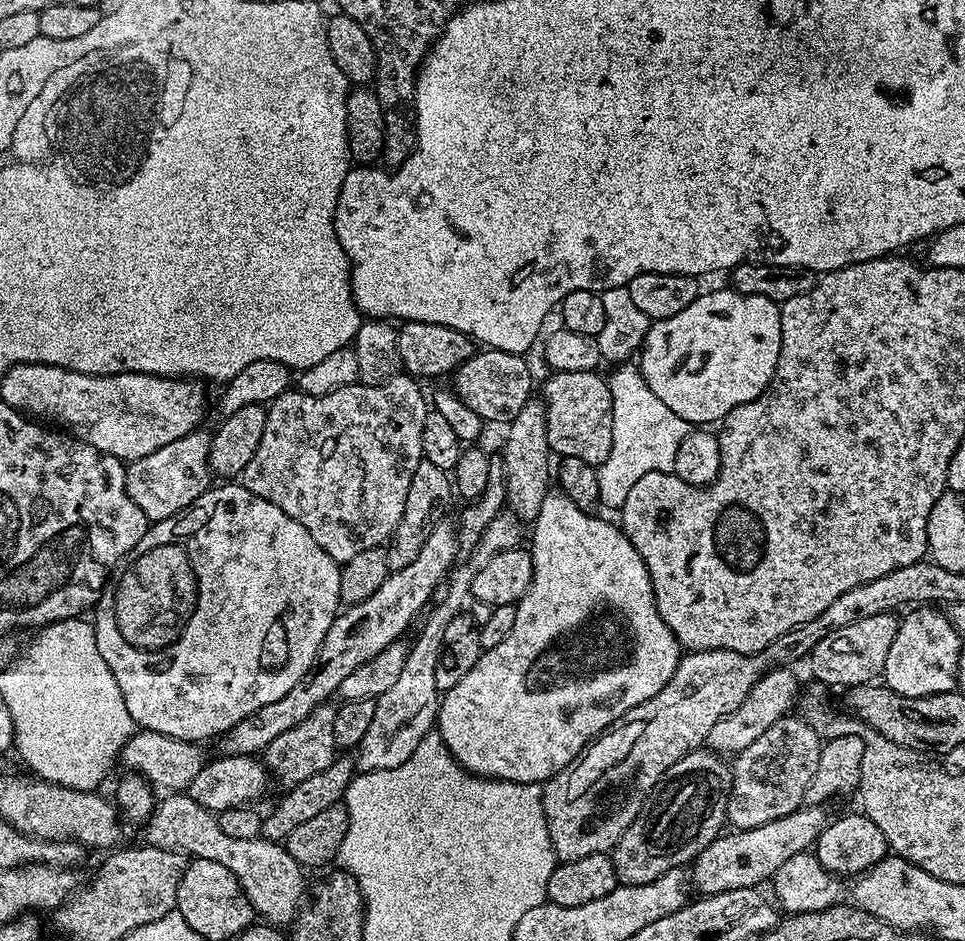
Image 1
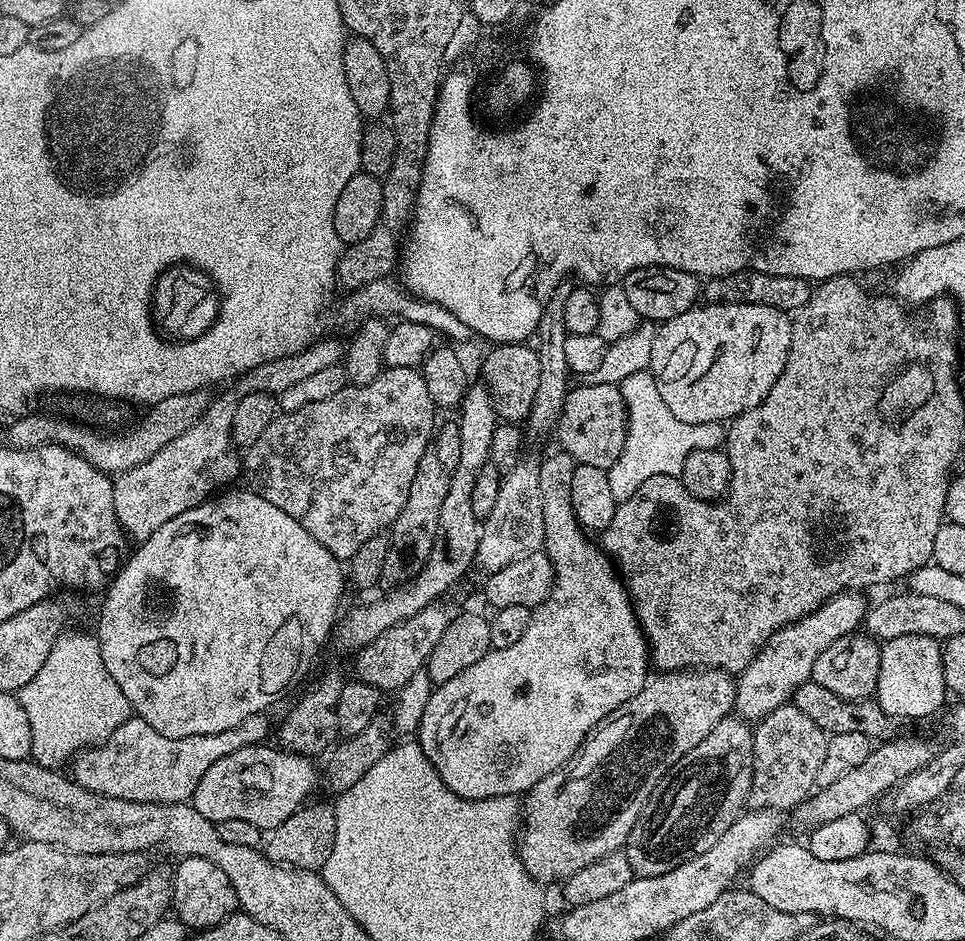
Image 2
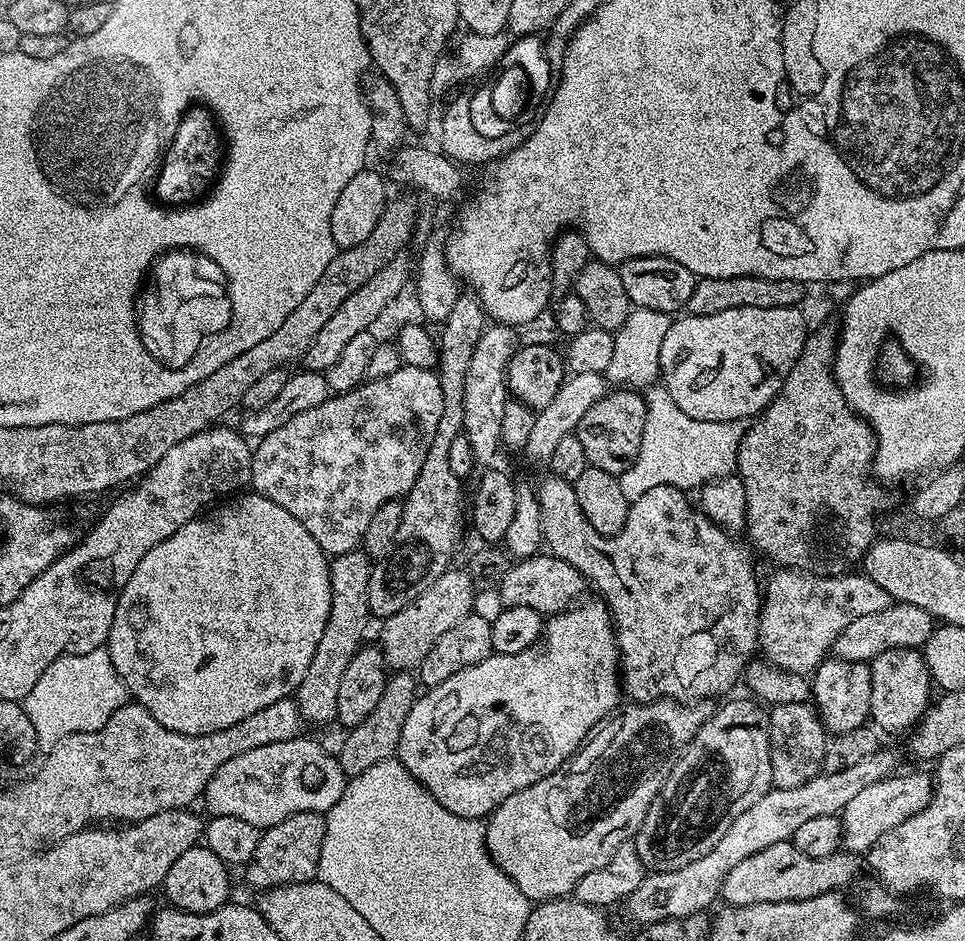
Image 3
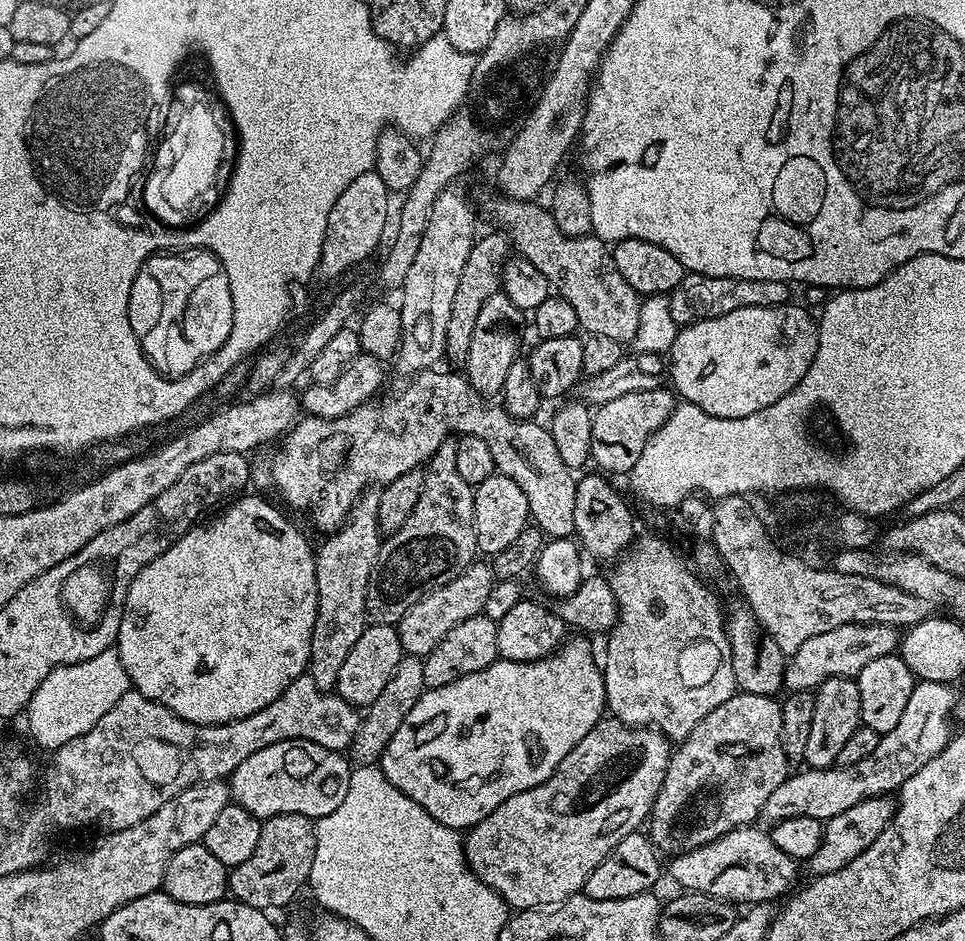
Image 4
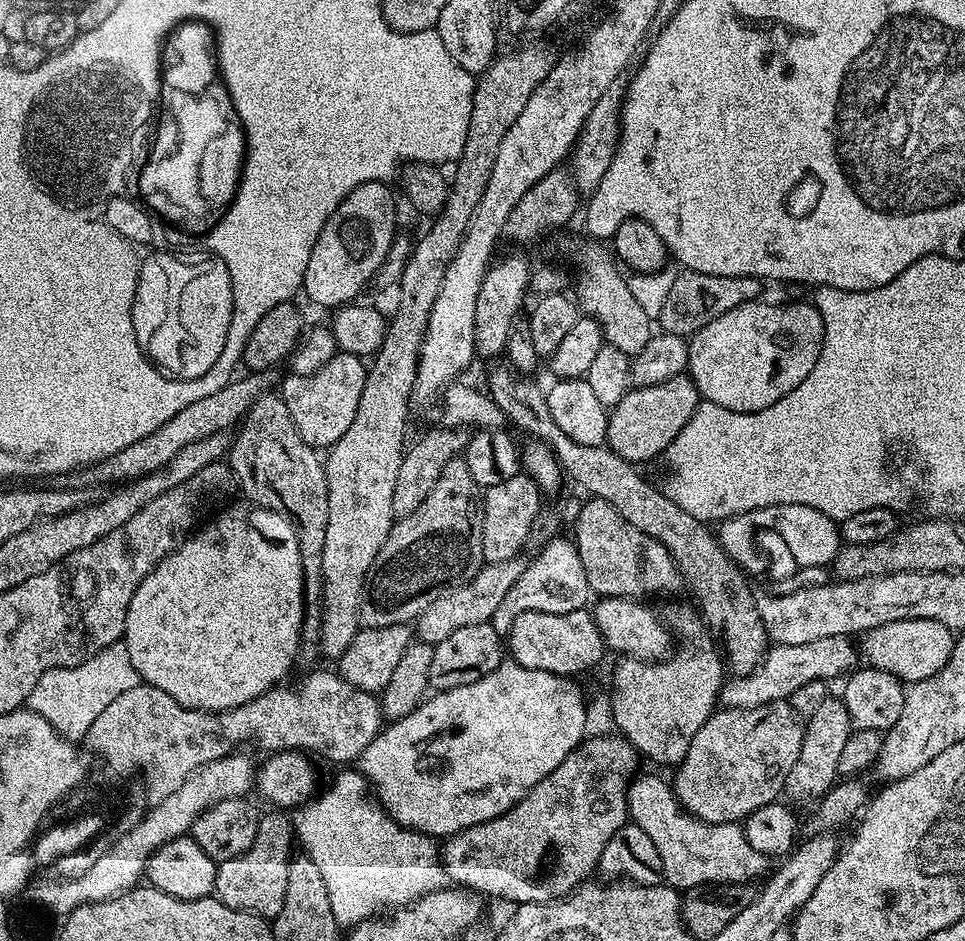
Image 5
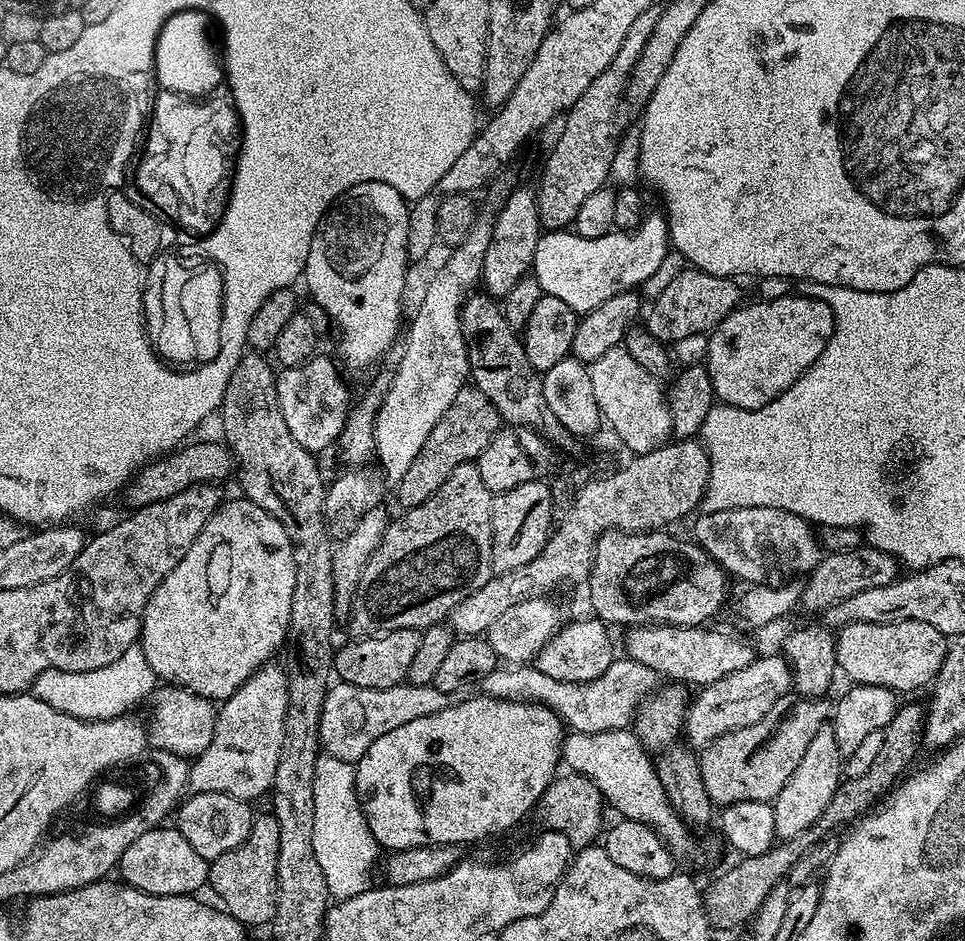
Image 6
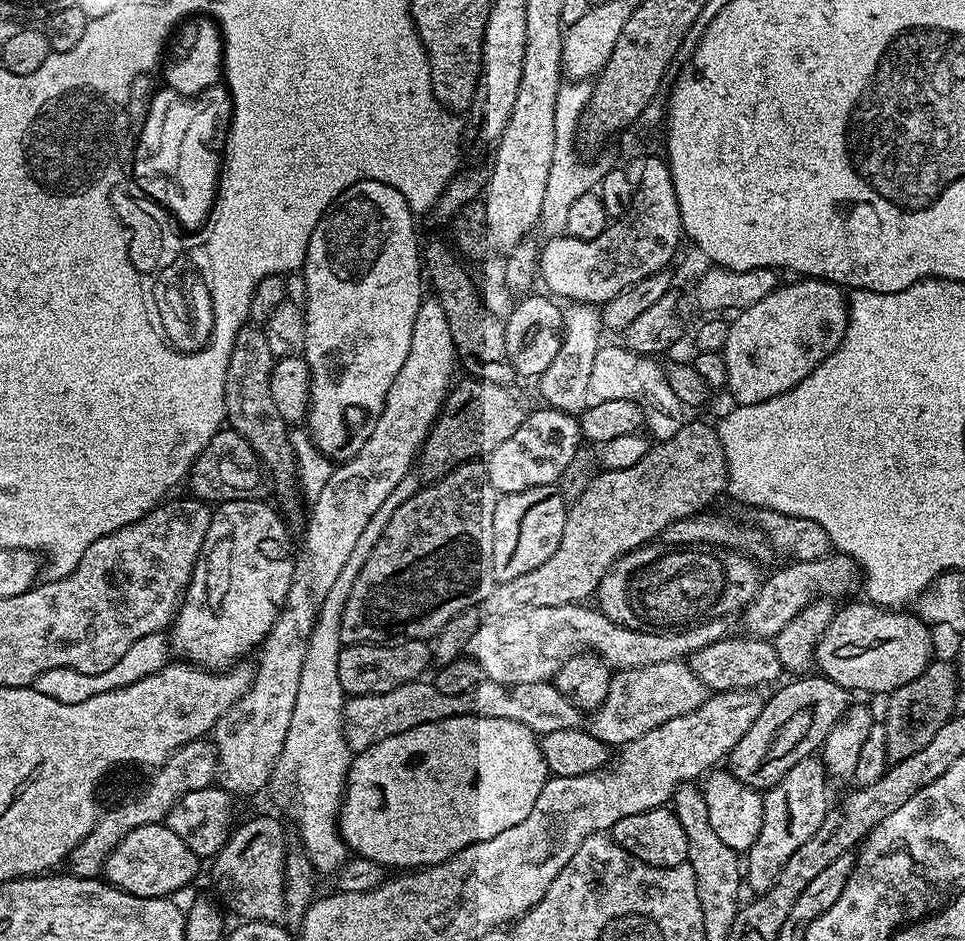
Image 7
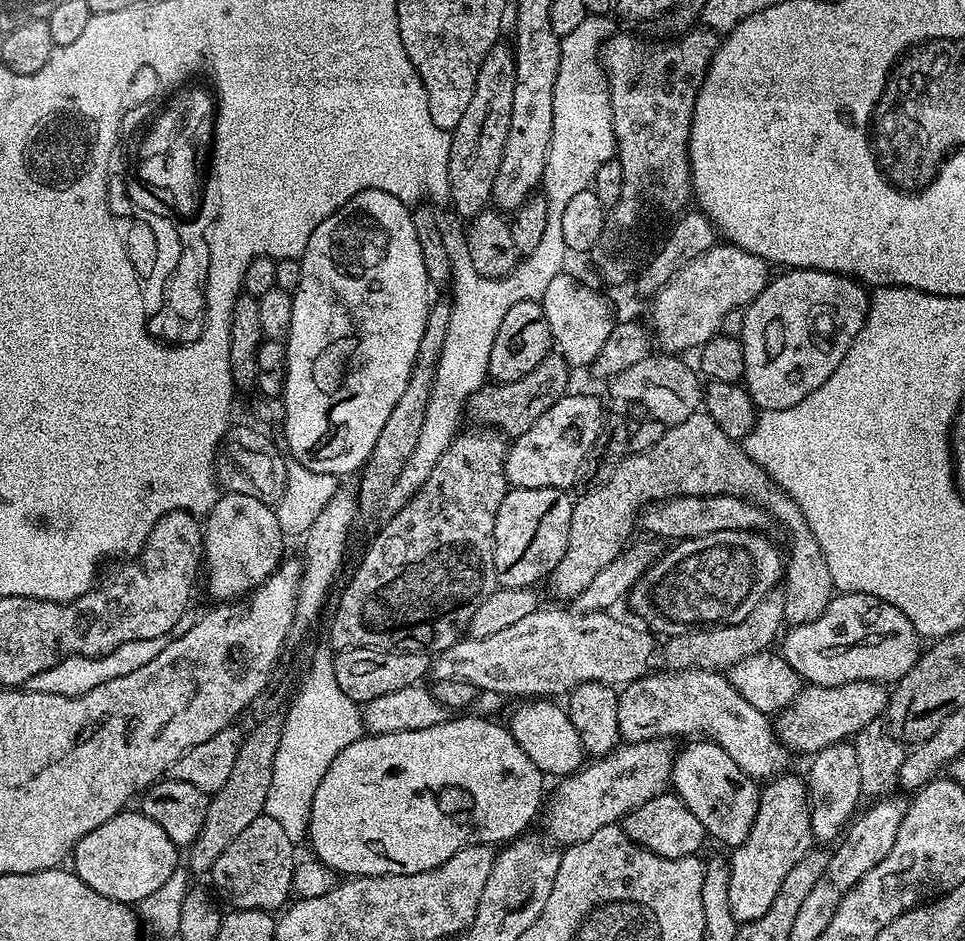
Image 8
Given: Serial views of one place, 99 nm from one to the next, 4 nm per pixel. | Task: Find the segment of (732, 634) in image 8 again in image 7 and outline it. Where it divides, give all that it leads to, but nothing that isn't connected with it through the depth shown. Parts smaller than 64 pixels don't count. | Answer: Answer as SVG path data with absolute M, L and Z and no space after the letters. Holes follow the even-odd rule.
M829 554L829 555L823 556L822 558L818 558L814 562L802 562L801 560L797 560L795 562L785 563L785 565L786 565L785 568L778 569L777 572L774 573L773 576L769 578L769 580L767 577L767 579L765 579L763 583L761 583L756 593L756 597L752 599L751 604L748 605L746 611L743 613L743 616L745 615L743 631L747 633L747 635L755 636L757 638L774 638L782 630L782 626L786 626L786 622L790 622L790 618L794 618L794 614L798 614L798 610L802 610L812 600L827 598L829 600L840 602L840 601L843 601L845 598L848 598L848 597L843 598L843 596L848 596L851 594L851 592L859 593L862 588L862 569L860 565L854 563L850 557L845 556L843 554Z

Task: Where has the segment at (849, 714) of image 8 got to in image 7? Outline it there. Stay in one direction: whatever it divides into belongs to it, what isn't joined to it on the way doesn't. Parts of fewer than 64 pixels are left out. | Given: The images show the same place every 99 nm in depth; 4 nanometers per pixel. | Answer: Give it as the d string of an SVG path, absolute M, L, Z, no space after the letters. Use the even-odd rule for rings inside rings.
M804 674L789 680L792 681L781 683L775 689L777 692L765 699L762 714L758 714L750 730L742 734L734 750L726 757L727 771L746 786L757 790L773 788L778 781L786 778L786 770L802 762L802 758L819 753L826 734L834 730L850 707L849 689L838 686L838 682L823 674Z

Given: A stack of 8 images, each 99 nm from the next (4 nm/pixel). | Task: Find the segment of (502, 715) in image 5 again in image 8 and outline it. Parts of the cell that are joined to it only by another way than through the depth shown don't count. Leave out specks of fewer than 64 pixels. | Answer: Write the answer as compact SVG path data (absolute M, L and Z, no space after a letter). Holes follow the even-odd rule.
M460 714L455 718L442 721L438 726L430 726L426 730L406 730L394 734L378 734L373 736L365 734L359 740L355 740L346 750L342 750L330 762L330 770L318 782L318 790L314 790L314 802L310 806L310 818L308 819L307 843L312 843L311 855L321 860L326 866L330 866L338 874L348 878L358 876L405 876L406 874L422 874L426 870L434 870L434 866L442 866L446 858L454 858L460 848L474 846L475 844L503 845L511 842L517 836L529 831L528 823L536 816L536 811L541 811L542 801L546 796L544 783L546 777L543 772L526 758L522 746L514 742L511 732L503 723L495 724L492 718L485 718L479 714Z

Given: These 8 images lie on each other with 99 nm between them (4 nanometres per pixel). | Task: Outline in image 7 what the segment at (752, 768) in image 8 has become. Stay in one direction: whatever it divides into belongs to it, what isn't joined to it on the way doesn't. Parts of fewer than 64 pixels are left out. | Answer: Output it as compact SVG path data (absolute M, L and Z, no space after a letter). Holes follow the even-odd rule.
M684 660L658 662L654 666L641 668L622 668L613 675L606 702L587 717L586 730L594 738L609 746L623 746L642 738L650 730L662 726L662 722L670 722L670 718L678 718L682 714L690 714L710 695L701 680L692 673L691 667Z

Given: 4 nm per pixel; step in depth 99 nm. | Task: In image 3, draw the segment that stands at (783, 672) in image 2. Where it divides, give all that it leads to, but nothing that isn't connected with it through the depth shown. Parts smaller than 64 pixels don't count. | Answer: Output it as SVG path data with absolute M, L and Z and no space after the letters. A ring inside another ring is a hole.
M780 568L776 570L776 573L769 578L768 584L763 585L762 588L762 605L760 608L760 642L758 645L759 651L762 653L763 659L768 663L778 666L782 670L787 672L798 672L801 674L815 673L816 667L818 667L822 661L831 653L832 644L838 638L838 634L842 634L842 630L846 630L846 626L850 626L850 622L856 621L858 618L862 618L862 614L875 614L878 610L886 610L886 606L890 606L894 601L890 594L886 590L878 586L877 582L874 582L870 577L865 574L845 574L843 576L813 576L811 572L797 572L790 568Z

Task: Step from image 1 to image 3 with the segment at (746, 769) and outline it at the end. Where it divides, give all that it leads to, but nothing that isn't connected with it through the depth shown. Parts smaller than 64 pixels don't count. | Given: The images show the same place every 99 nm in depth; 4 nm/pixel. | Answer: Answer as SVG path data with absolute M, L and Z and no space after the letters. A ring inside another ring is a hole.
M802 702L773 704L767 718L773 785L778 788L793 788L819 776L824 766L824 755L828 749L830 736L816 708L811 703Z

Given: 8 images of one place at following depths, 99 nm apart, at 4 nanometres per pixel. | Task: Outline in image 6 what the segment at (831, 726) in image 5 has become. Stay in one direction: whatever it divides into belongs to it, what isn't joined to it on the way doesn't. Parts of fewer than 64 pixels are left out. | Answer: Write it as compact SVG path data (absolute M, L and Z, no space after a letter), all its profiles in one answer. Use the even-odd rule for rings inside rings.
M825 726L814 734L810 746L806 746L806 754L802 754L802 762L790 774L790 782L782 786L782 790L771 801L774 810L774 830L781 841L802 834L818 818L822 818L822 810L826 810L830 798L834 798L834 790L838 790L842 779L842 757L838 750L838 738L831 726Z

